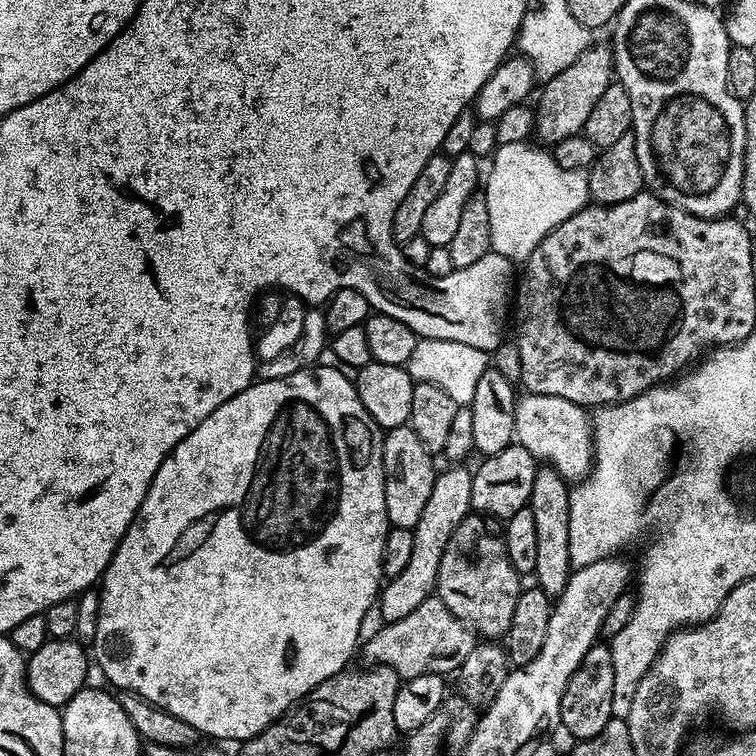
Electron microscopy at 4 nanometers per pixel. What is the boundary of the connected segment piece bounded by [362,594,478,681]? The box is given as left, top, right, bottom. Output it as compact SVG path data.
M433 594L424 599L406 618L398 618L398 622L387 622L372 637L362 644L364 656L369 665L385 664L400 675L401 681L418 678L418 674L438 674L447 677L448 672L455 673L469 657L470 650L477 644L478 636L465 621L458 619L450 610L446 610L446 602Z

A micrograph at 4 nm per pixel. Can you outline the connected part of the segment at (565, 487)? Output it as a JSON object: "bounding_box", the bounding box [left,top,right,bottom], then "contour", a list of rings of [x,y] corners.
{"bounding_box":[528,466,573,598],"contour":[[[550,466],[536,469],[534,487],[530,489],[528,507],[534,514],[534,527],[538,537],[538,551],[534,566],[535,583],[542,591],[553,598],[560,597],[566,590],[566,582],[573,571],[570,562],[570,484],[563,480]]]}

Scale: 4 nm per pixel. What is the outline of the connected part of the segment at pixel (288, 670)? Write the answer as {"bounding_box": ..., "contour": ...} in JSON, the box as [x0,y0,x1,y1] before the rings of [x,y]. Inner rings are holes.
{"bounding_box":[90,366,390,742],"contour":[[[319,366],[298,370],[298,374],[290,374],[290,378],[274,378],[273,380],[257,379],[255,382],[249,384],[246,390],[242,390],[234,398],[222,402],[222,406],[218,406],[218,410],[211,412],[197,428],[190,430],[190,434],[186,434],[186,438],[182,438],[182,442],[178,442],[178,446],[174,446],[174,450],[164,459],[162,466],[158,466],[158,474],[154,474],[154,478],[150,482],[150,490],[146,494],[142,506],[137,510],[135,518],[130,522],[130,526],[126,530],[126,534],[122,538],[118,550],[112,555],[112,561],[108,563],[108,568],[104,571],[102,583],[98,588],[100,593],[98,626],[94,630],[94,638],[90,641],[90,652],[94,657],[95,667],[96,664],[100,667],[101,674],[113,684],[111,687],[113,689],[120,688],[119,690],[123,690],[124,692],[138,694],[143,700],[148,700],[154,706],[158,706],[162,710],[166,710],[170,714],[174,714],[178,718],[190,722],[190,726],[194,726],[197,733],[204,735],[205,732],[206,735],[213,736],[213,738],[216,739],[213,741],[224,742],[220,740],[236,740],[235,742],[243,742],[249,740],[252,736],[256,736],[262,730],[266,730],[266,726],[273,724],[279,716],[283,716],[292,705],[299,704],[300,701],[303,700],[304,697],[309,696],[319,684],[345,671],[345,669],[349,667],[348,659],[351,658],[352,651],[354,651],[355,648],[357,651],[358,645],[361,643],[362,635],[360,636],[360,627],[363,626],[364,619],[368,616],[368,611],[370,611],[371,608],[373,611],[380,594],[382,581],[385,579],[384,567],[382,566],[382,554],[386,546],[386,538],[388,537],[390,525],[388,515],[386,514],[384,463],[382,462],[383,445],[384,432],[359,400],[355,383],[346,379],[338,370]]]}

